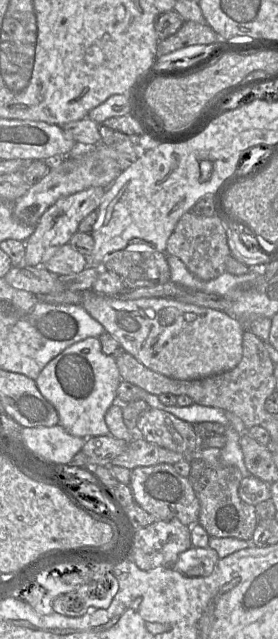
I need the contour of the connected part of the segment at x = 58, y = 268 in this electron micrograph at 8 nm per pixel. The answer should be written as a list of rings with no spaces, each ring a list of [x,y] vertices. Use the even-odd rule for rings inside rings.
[[[69,243],[49,248],[43,255],[41,266],[59,276],[79,273],[88,266],[88,258]]]

